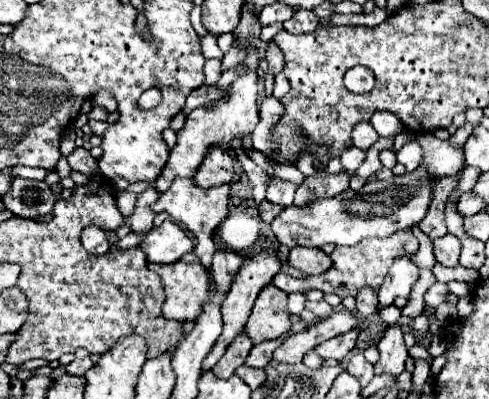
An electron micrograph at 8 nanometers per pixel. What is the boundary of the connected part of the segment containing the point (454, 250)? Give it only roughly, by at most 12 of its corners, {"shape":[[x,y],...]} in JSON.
{"shape":[[458,237],[434,239],[434,255],[442,265],[456,265]]}

